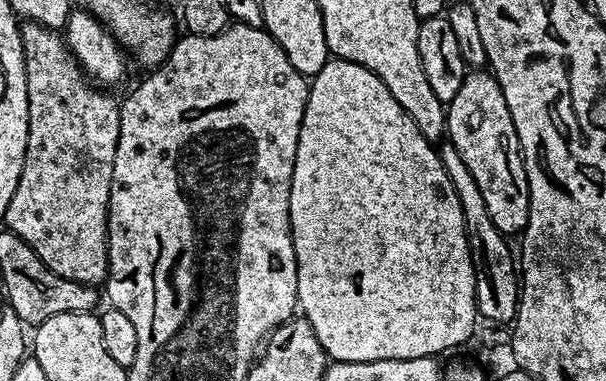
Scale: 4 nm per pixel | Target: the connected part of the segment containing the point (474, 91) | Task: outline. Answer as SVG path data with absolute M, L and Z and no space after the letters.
M467 71L456 98L448 101L446 136L449 143L456 146L460 158L464 158L464 166L468 166L472 178L476 178L476 186L480 186L480 194L484 194L484 202L488 205L488 214L492 214L492 222L496 222L496 230L500 230L507 238L525 232L530 217L530 191L524 158L516 138L516 126L512 126L512 114L508 114L508 102L504 102L504 90L500 90L498 79L489 71Z

